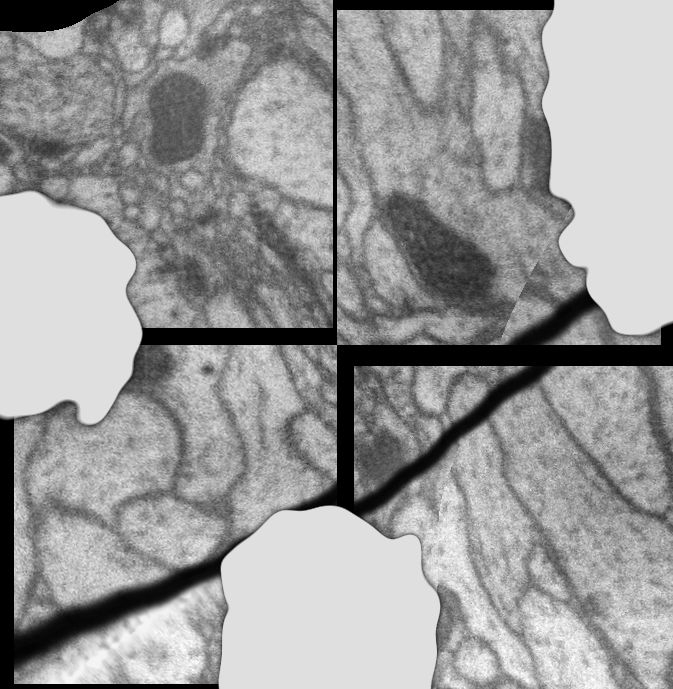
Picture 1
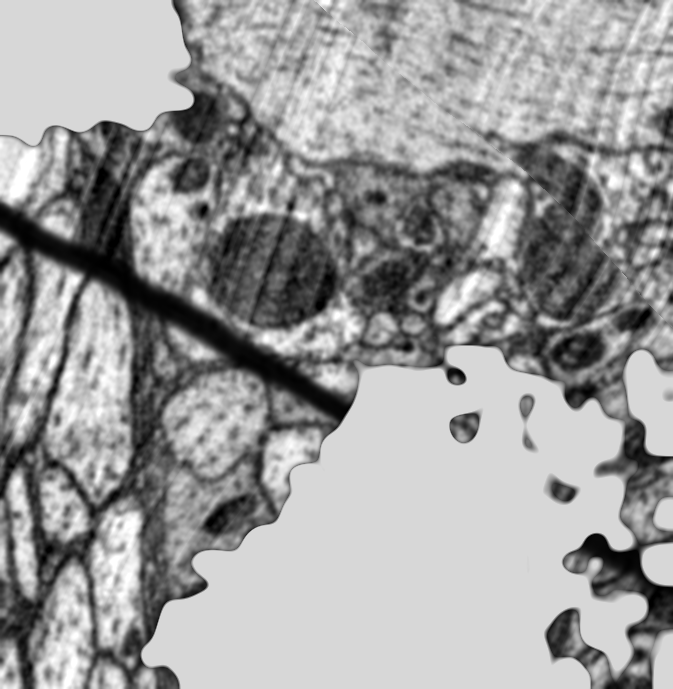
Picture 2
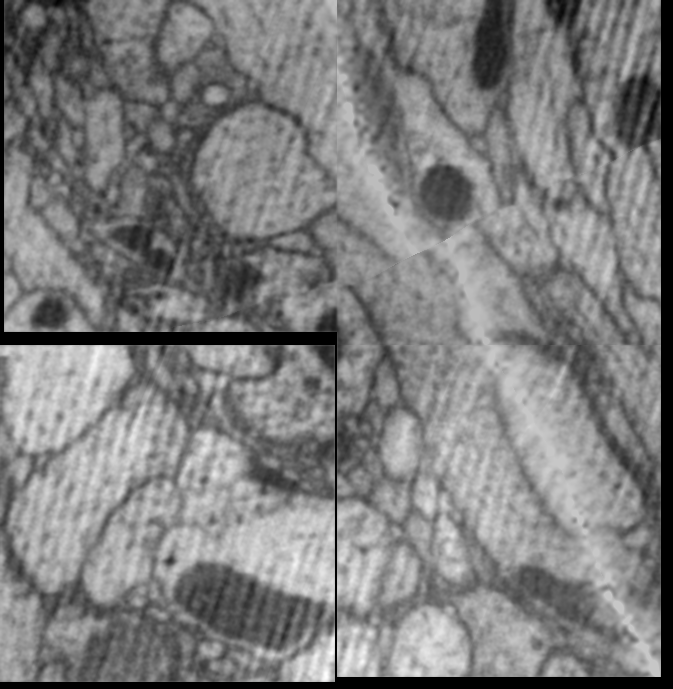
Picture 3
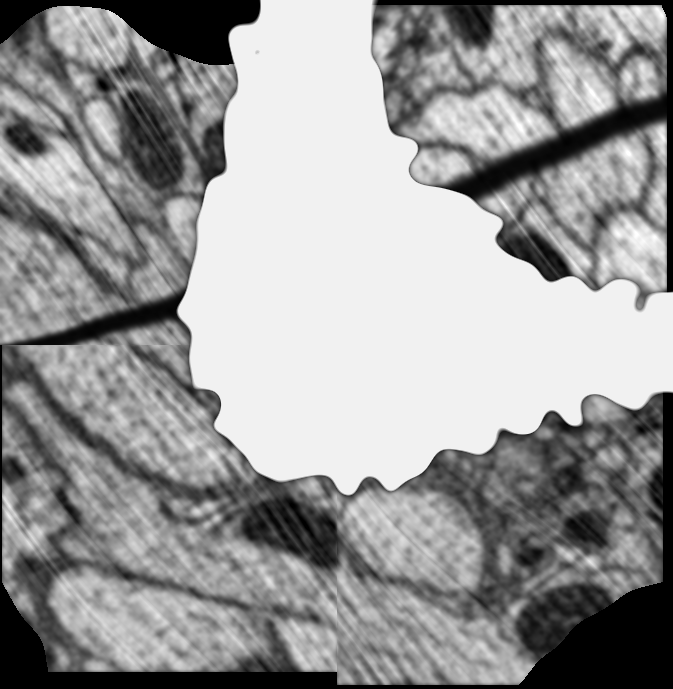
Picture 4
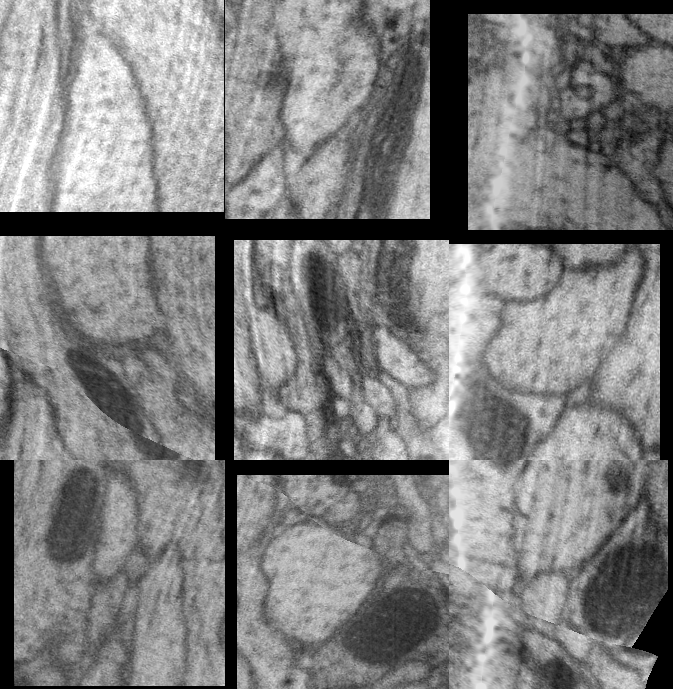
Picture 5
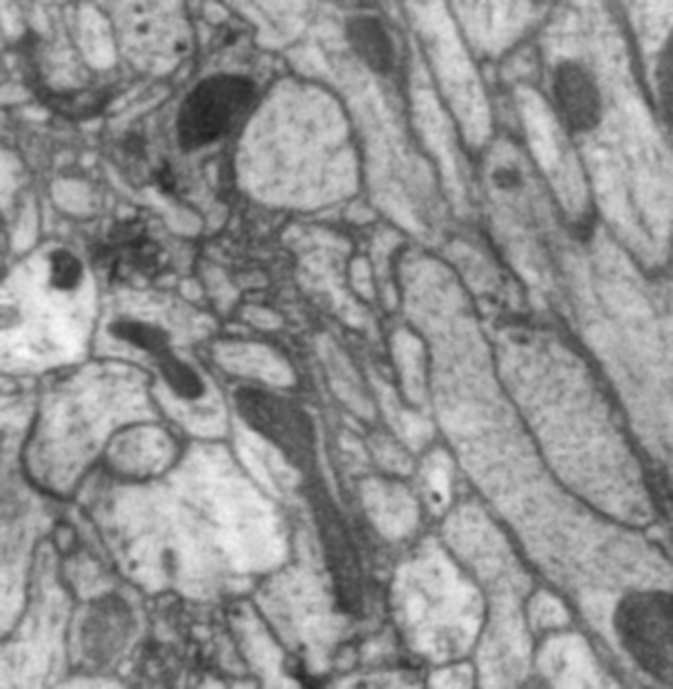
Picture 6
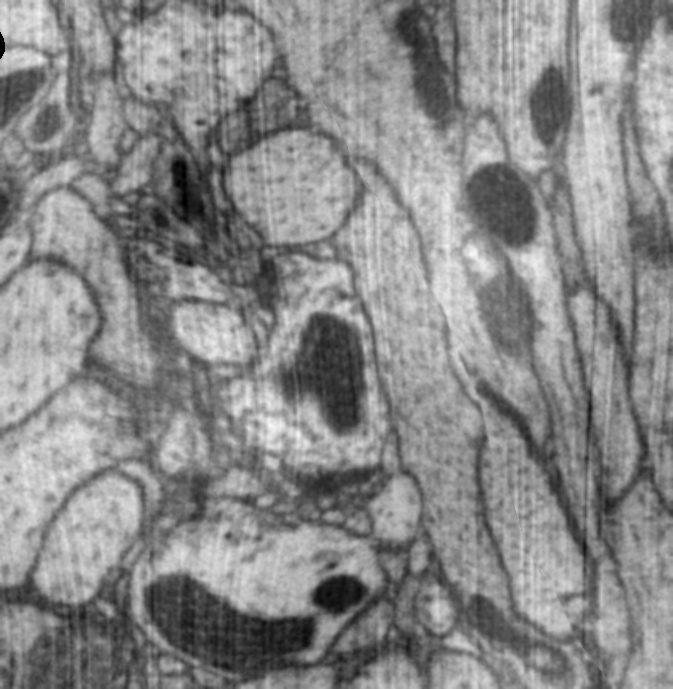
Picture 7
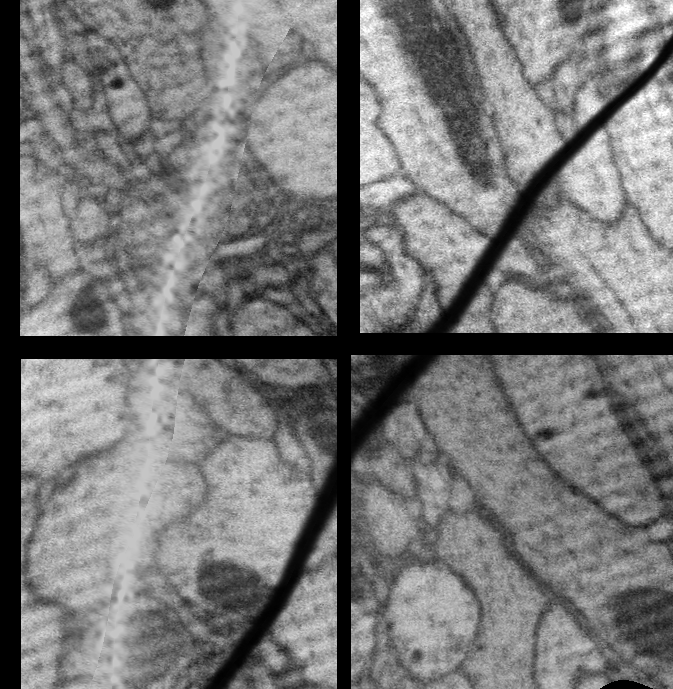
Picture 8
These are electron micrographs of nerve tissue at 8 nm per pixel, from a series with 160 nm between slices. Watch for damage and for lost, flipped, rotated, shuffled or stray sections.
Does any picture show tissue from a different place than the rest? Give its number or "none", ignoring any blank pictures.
2

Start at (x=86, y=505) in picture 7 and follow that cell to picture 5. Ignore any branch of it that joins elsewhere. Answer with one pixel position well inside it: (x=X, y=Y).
(x=521, y=270)

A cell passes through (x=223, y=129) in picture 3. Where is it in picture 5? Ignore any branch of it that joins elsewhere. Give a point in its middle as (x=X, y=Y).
(x=323, y=579)

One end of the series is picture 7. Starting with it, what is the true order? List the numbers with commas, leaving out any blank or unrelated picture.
7, 3, 8, 6, 5, 1, 4

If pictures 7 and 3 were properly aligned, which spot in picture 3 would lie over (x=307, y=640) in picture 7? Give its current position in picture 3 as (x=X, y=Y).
(x=352, y=616)

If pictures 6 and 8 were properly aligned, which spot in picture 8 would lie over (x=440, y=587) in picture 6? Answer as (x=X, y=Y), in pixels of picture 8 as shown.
(x=436, y=581)

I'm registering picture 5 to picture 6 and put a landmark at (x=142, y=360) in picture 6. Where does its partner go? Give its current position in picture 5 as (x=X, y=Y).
(x=499, y=380)

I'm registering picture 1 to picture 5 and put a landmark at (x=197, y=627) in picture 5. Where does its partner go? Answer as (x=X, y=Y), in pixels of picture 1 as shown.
(x=383, y=88)

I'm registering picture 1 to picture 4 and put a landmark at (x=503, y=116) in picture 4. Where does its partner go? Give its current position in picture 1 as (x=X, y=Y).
(x=65, y=563)

